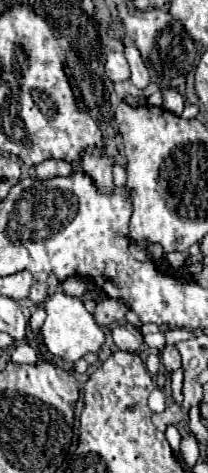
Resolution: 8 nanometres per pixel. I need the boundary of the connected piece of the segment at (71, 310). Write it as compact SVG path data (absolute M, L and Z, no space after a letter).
M54 292L48 300L44 300L42 306L46 310L46 320L40 328L40 334L52 356L62 358L66 362L76 362L84 358L88 352L98 352L102 348L104 332L100 330L100 326L96 326L94 316L86 312L80 298L66 296L64 292Z

